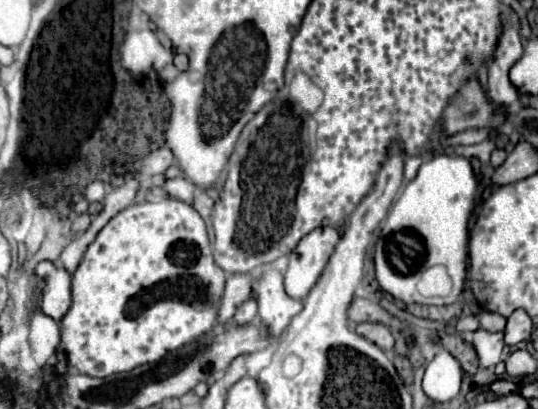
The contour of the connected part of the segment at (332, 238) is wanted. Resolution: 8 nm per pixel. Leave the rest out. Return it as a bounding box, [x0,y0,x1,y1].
[285,226,339,298]

